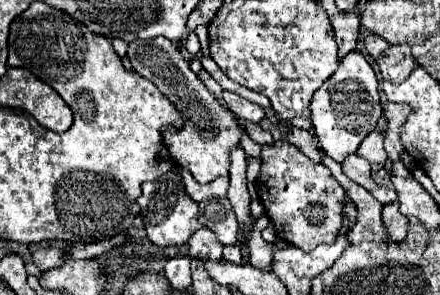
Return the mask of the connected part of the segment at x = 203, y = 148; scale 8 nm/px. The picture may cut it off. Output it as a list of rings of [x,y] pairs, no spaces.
[[[156,37],[150,41],[130,43],[128,59],[132,63],[132,69],[142,77],[150,79],[162,91],[162,95],[168,95],[174,107],[182,113],[182,129],[164,135],[166,147],[174,161],[186,167],[198,183],[210,183],[216,177],[228,175],[230,151],[240,147],[240,137],[246,127],[230,109],[222,107],[218,99],[206,89],[206,85],[198,79],[198,75],[190,71],[182,51],[166,37]]]

